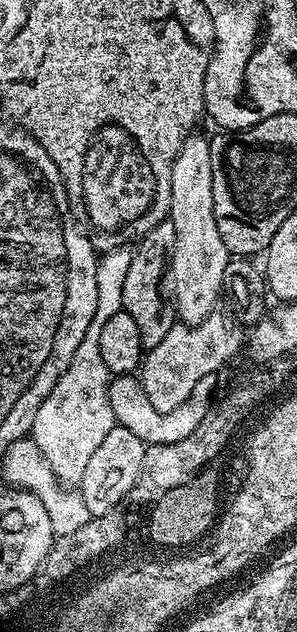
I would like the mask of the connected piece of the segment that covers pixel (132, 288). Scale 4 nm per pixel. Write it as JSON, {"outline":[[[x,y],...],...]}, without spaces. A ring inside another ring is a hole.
{"outline":[[[169,218],[158,222],[154,230],[145,236],[139,237],[138,243],[132,252],[130,270],[126,270],[126,286],[122,286],[122,308],[134,318],[135,325],[141,334],[141,342],[145,349],[151,350],[159,346],[170,334],[172,325],[177,323],[178,317],[166,299],[165,287],[166,273],[170,268],[170,261],[174,254],[174,222]],[[137,247],[137,248],[136,248]],[[165,300],[165,301],[164,301]]]}

